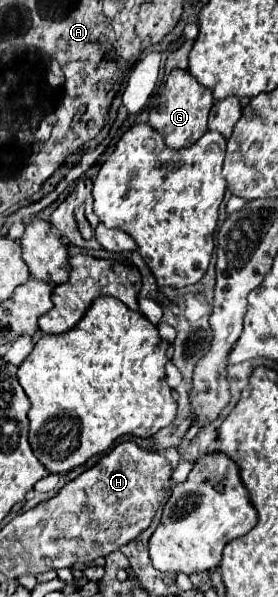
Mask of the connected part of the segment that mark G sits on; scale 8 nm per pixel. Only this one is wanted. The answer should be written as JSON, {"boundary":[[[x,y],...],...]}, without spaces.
{"boundary":[[[175,68],[169,74],[169,80],[165,82],[159,106],[151,108],[151,112],[149,112],[149,124],[155,130],[159,130],[159,134],[163,134],[165,144],[169,148],[177,150],[177,148],[183,148],[183,146],[189,146],[189,144],[197,142],[205,134],[207,116],[209,116],[211,106],[213,106],[211,90],[199,86],[199,82],[187,70]]]}

